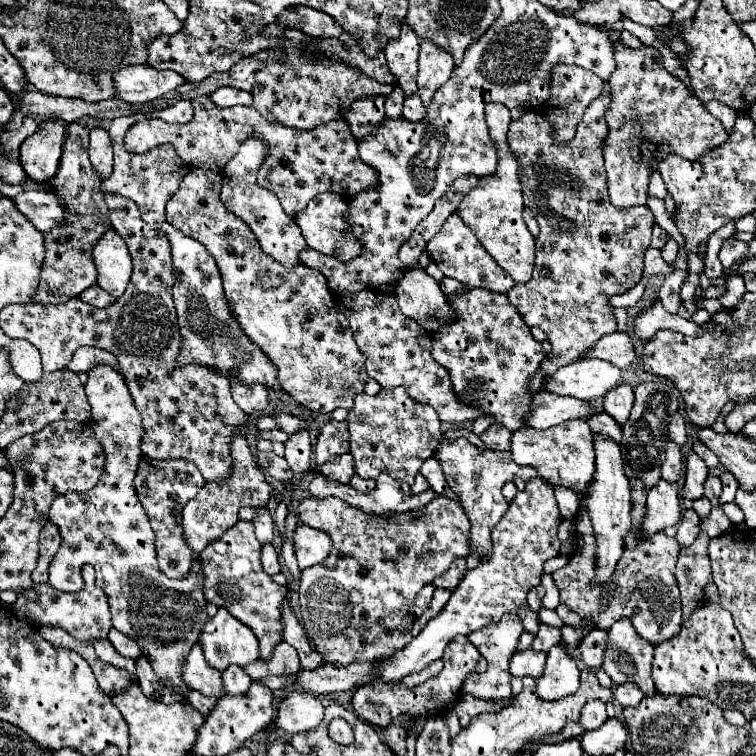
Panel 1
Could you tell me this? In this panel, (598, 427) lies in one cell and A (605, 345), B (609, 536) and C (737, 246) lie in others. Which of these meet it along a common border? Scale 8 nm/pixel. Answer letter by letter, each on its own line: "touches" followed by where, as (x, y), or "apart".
A: apart
B: touches (607, 437)
C: apart

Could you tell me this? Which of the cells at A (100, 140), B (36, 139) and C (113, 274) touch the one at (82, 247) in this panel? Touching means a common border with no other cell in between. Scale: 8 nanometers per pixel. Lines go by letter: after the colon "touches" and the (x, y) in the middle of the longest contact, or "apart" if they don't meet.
A: touches (89, 158)
B: touches (60, 157)
C: touches (92, 256)

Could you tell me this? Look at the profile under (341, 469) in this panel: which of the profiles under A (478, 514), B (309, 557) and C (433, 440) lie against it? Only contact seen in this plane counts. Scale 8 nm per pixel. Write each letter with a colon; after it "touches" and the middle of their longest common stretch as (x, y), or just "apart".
A: apart
B: apart
C: touches (353, 461)

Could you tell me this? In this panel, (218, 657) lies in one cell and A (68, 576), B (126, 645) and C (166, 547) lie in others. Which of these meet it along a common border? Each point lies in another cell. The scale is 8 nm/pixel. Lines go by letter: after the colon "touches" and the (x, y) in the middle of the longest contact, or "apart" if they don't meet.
A: touches (202, 629)
B: apart
C: apart

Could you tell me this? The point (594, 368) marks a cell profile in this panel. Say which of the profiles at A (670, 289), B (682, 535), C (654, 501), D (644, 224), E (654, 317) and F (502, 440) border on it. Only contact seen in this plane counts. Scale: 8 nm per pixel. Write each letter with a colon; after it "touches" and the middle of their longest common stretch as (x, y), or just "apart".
A: apart
B: apart
C: apart
D: touches (560, 368)
E: apart
F: apart

